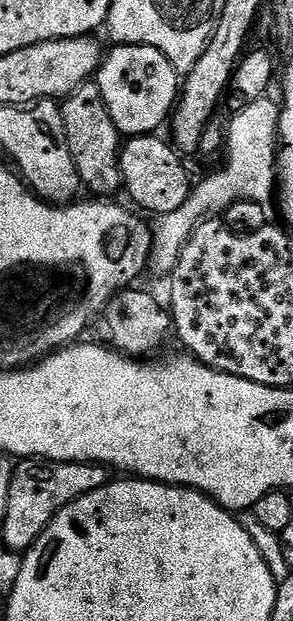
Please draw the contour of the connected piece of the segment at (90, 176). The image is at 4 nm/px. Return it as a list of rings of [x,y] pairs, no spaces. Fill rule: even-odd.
[[[92,80],[78,86],[77,89],[62,99],[63,127],[69,144],[69,152],[75,157],[75,167],[79,181],[92,190],[95,196],[115,196],[124,189],[123,173],[119,170],[119,151],[121,135],[117,124],[103,106],[103,97],[98,81]]]

